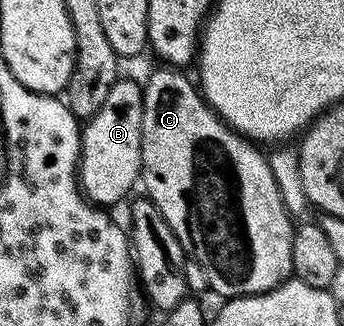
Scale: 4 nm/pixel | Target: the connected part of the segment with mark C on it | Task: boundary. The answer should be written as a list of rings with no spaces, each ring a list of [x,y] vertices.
[[[159,66],[148,76],[148,81],[143,81],[144,89],[144,109],[142,110],[142,166],[140,167],[140,180],[142,188],[146,191],[147,199],[152,201],[153,206],[166,218],[166,226],[174,230],[178,242],[184,247],[185,253],[192,256],[200,263],[200,268],[204,271],[204,276],[208,279],[208,284],[220,295],[220,298],[231,298],[234,296],[257,296],[263,292],[270,292],[277,288],[285,280],[292,276],[292,247],[294,246],[293,217],[289,215],[286,206],[283,204],[282,194],[279,193],[278,184],[275,182],[272,168],[269,164],[269,157],[264,157],[259,152],[253,141],[247,136],[240,135],[233,130],[216,111],[213,110],[204,99],[199,87],[192,84],[183,76],[181,69],[176,66]]]

